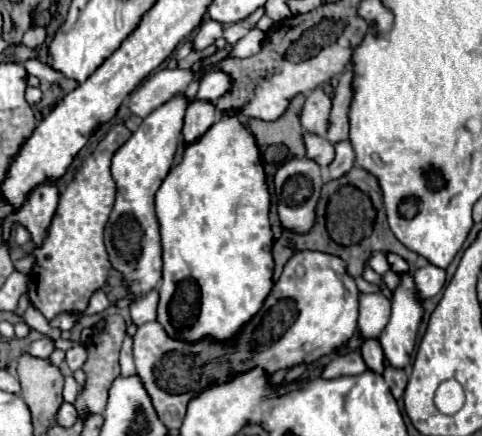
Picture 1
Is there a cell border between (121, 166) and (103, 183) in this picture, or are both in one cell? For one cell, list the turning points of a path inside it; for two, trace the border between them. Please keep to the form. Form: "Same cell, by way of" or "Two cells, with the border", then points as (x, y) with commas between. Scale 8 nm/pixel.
Two cells, with the border (112, 263), (105, 246), (105, 226), (114, 208), (117, 191), (111, 174), (111, 158), (130, 138), (131, 134)

